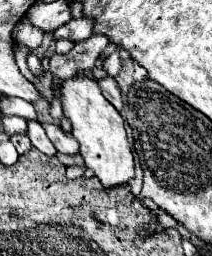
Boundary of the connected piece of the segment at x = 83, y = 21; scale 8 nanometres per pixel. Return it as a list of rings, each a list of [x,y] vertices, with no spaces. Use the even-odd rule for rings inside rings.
[[[72,18],[70,22],[66,22],[64,26],[60,26],[58,30],[54,30],[56,38],[70,38],[74,42],[86,40],[94,34],[94,20],[92,18]]]

